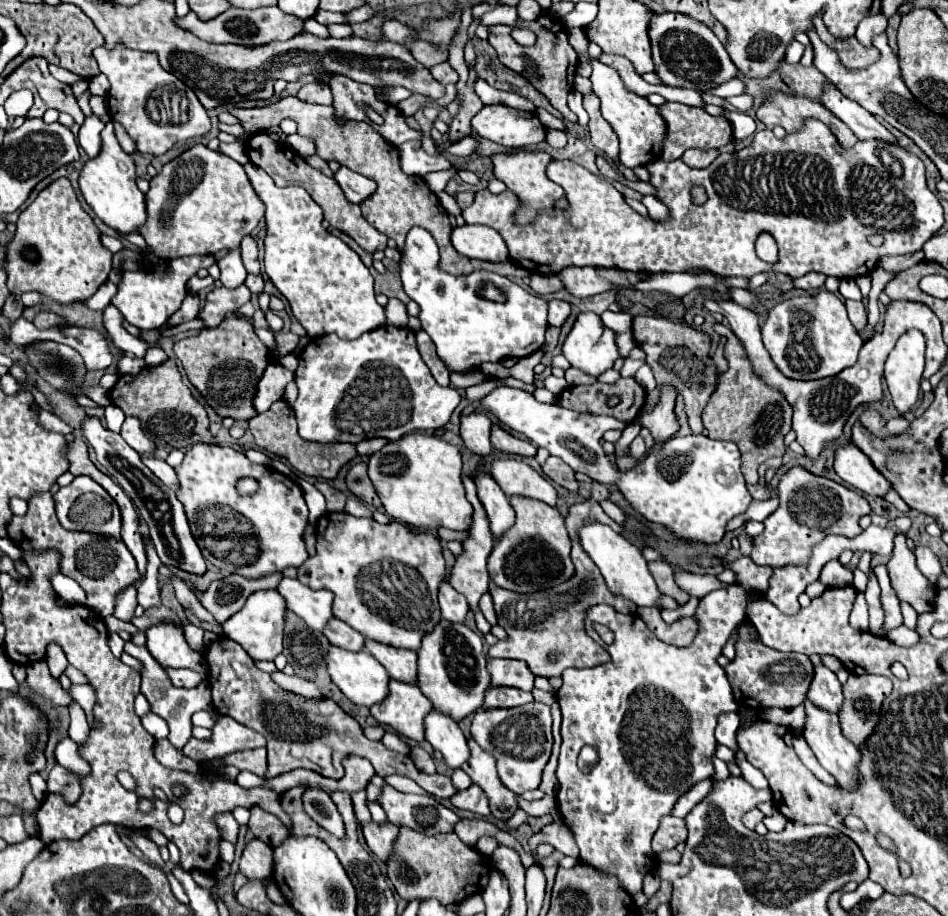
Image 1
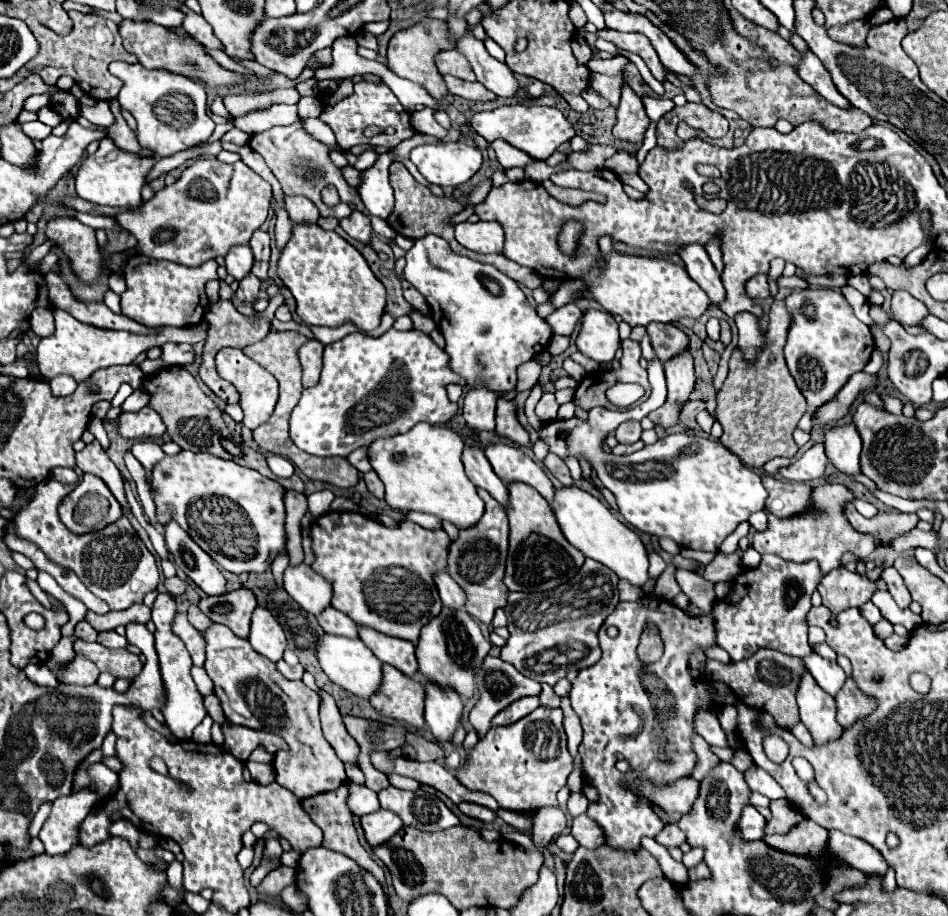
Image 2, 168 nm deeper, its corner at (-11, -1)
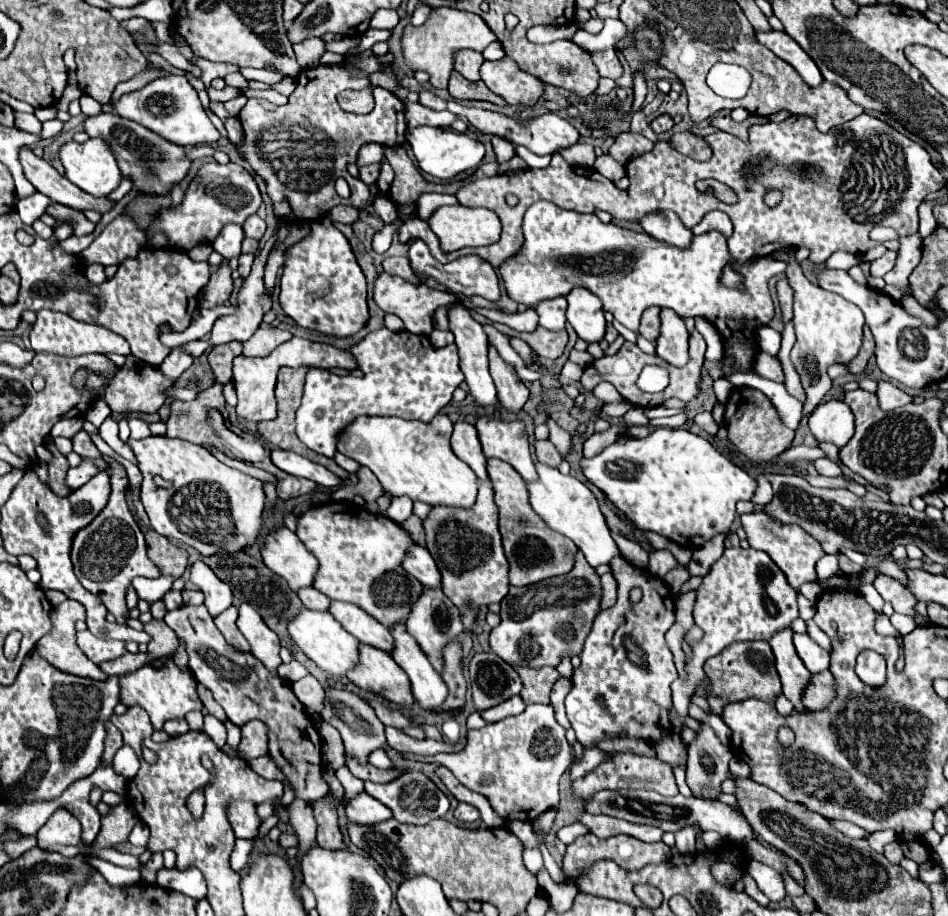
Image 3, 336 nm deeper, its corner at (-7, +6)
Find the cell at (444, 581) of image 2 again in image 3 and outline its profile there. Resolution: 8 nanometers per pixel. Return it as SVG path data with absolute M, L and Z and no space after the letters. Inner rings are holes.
M416 544L410 548L410 552L404 560L404 568L408 568L408 572L414 578L418 578L426 588L442 588L440 570L424 546Z

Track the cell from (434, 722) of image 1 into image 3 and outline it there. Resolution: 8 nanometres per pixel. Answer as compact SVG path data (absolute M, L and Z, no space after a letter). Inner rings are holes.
M396 626L394 630L394 660L408 674L414 686L414 698L424 710L436 710L444 704L448 696L448 686L442 676L432 668L422 648L408 636L404 626Z

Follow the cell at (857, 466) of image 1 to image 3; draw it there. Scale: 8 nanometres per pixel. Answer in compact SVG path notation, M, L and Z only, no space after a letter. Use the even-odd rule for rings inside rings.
M842 400L820 404L812 412L808 424L818 442L830 442L838 448L846 446L854 436L854 416L848 404Z

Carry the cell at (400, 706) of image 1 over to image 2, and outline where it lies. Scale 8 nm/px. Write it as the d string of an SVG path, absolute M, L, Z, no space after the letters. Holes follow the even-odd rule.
M382 665L384 683L380 691L372 695L368 701L382 715L404 721L412 727L424 727L424 685L392 665Z

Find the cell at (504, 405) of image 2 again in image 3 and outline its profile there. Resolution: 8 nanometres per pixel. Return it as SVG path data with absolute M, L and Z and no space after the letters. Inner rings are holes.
M490 346L488 358L490 358L490 374L492 374L496 390L498 390L500 406L508 412L518 414L528 400L528 388L518 380L516 372L512 368L508 368L508 364L504 364L504 360L500 360L498 352L492 346Z

